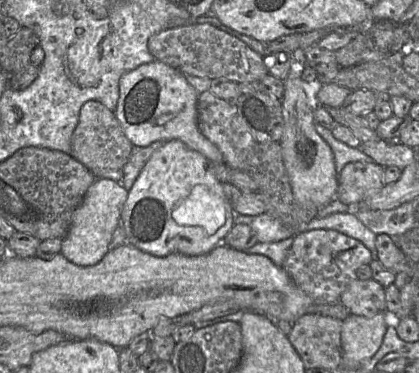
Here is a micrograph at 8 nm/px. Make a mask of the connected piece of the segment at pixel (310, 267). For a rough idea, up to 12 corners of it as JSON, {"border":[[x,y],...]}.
{"border":[[336,230],[297,233],[282,268],[314,304],[339,302],[373,260]]}

